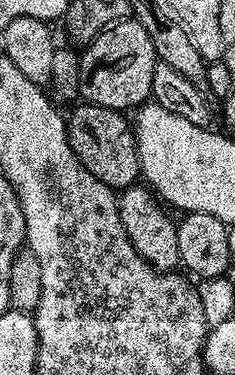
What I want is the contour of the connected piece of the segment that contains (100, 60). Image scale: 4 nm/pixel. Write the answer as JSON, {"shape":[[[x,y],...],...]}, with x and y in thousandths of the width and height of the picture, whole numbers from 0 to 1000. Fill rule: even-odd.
{"shape":[[[574,51],[506,53],[494,64],[443,75],[400,107],[374,109],[379,128],[357,141],[340,141],[336,157],[345,184],[336,187],[336,229],[345,232],[336,256],[366,277],[438,283],[494,299],[528,301],[532,288],[579,293],[621,275],[651,251],[651,211],[660,187],[677,168],[660,144],[660,123],[643,123],[643,99],[626,93],[626,80]]]}

